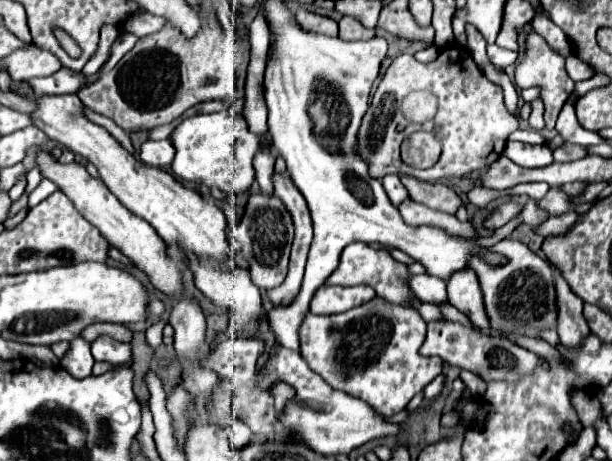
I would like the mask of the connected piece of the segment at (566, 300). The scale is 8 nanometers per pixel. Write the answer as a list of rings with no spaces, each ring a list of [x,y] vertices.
[[[555,271],[555,293],[557,293],[557,333],[559,341],[567,347],[579,345],[587,333],[587,323],[583,321],[583,301],[569,289],[567,281],[559,271]]]

